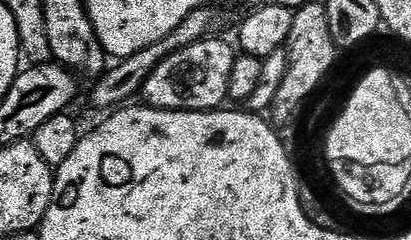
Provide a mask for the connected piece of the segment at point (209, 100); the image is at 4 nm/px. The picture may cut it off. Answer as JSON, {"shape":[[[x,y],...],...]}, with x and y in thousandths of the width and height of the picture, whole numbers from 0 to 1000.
{"shape":[[[506,150],[491,175],[404,242],[363,317],[343,379],[355,438],[380,458],[528,458],[555,421],[557,333],[577,238],[569,188]]]}

